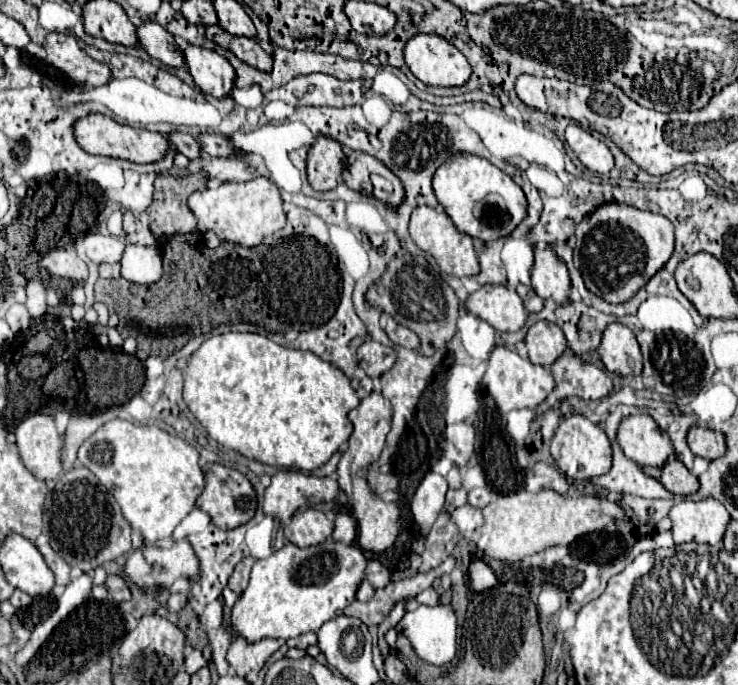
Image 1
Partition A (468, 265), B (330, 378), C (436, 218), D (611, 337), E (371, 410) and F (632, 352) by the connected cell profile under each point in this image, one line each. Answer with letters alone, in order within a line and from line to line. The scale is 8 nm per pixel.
A C
B
D F
E

